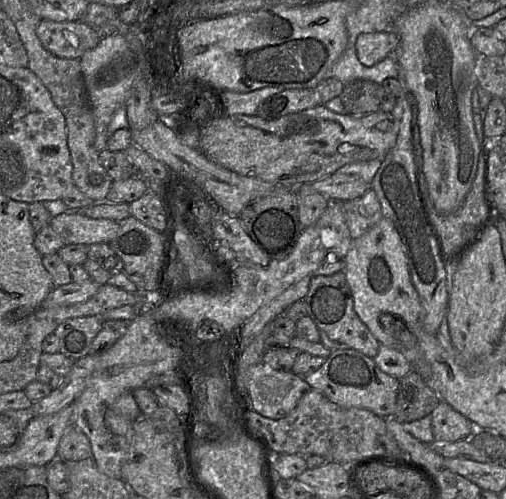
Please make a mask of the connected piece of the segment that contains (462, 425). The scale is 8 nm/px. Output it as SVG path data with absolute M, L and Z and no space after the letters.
M441 400L431 413L432 433L437 442L457 442L470 439L475 432L474 424Z

